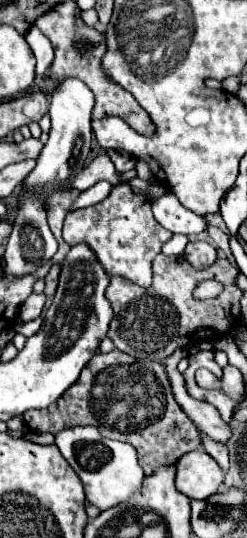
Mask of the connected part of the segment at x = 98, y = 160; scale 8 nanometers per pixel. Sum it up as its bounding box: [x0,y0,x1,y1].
[71,153,121,191]

